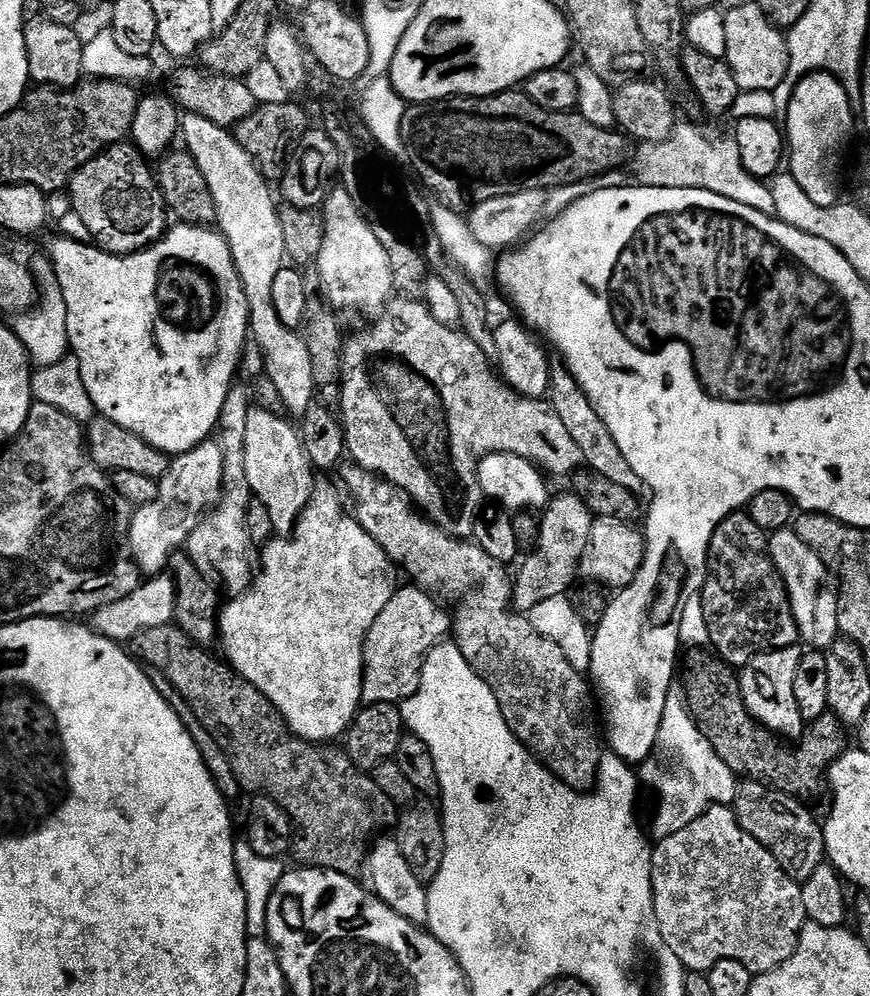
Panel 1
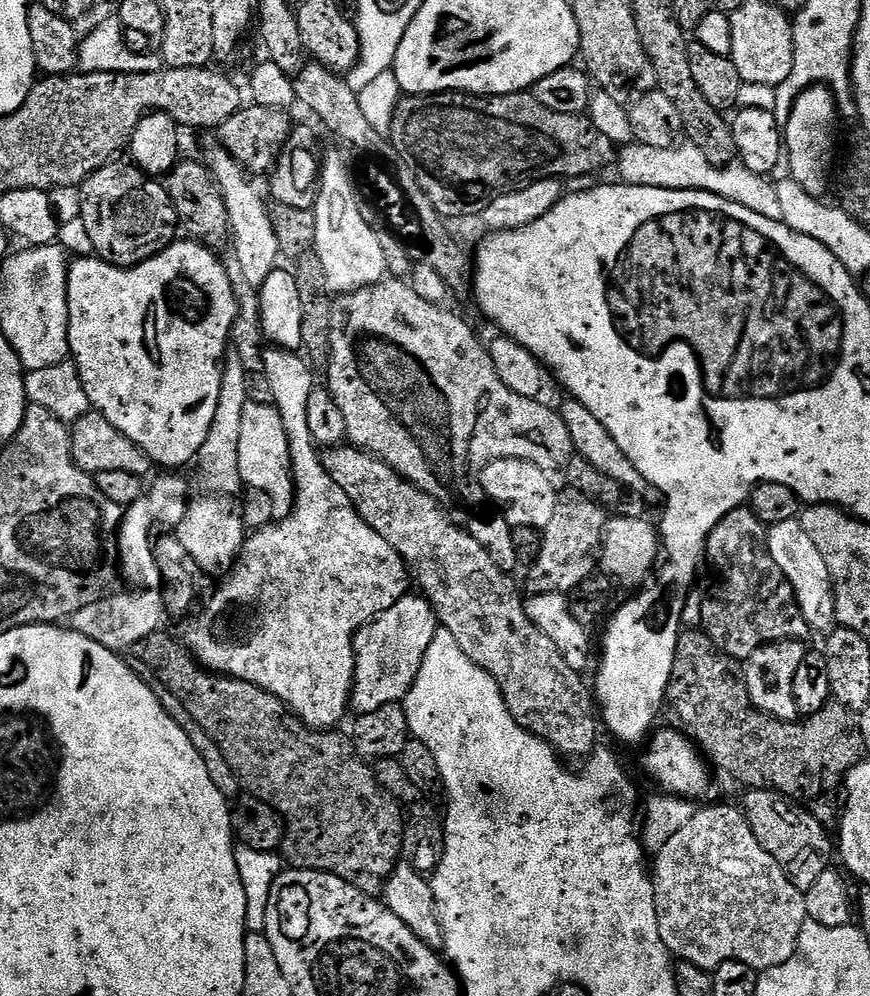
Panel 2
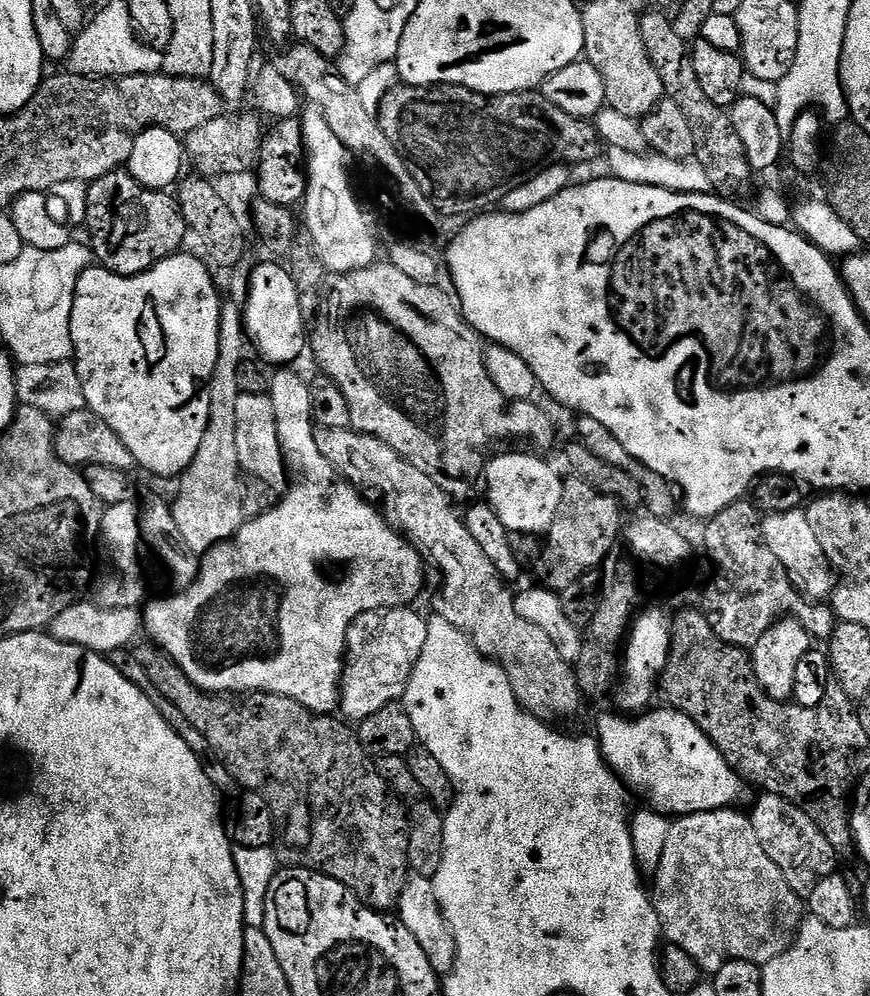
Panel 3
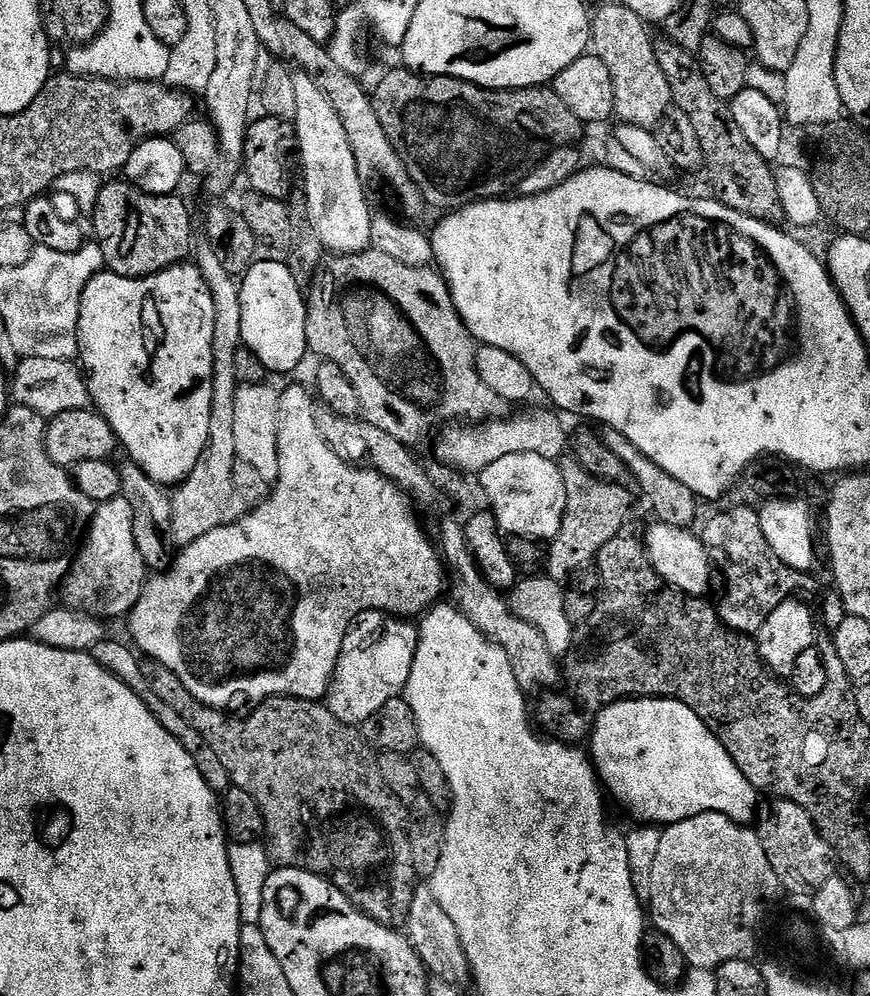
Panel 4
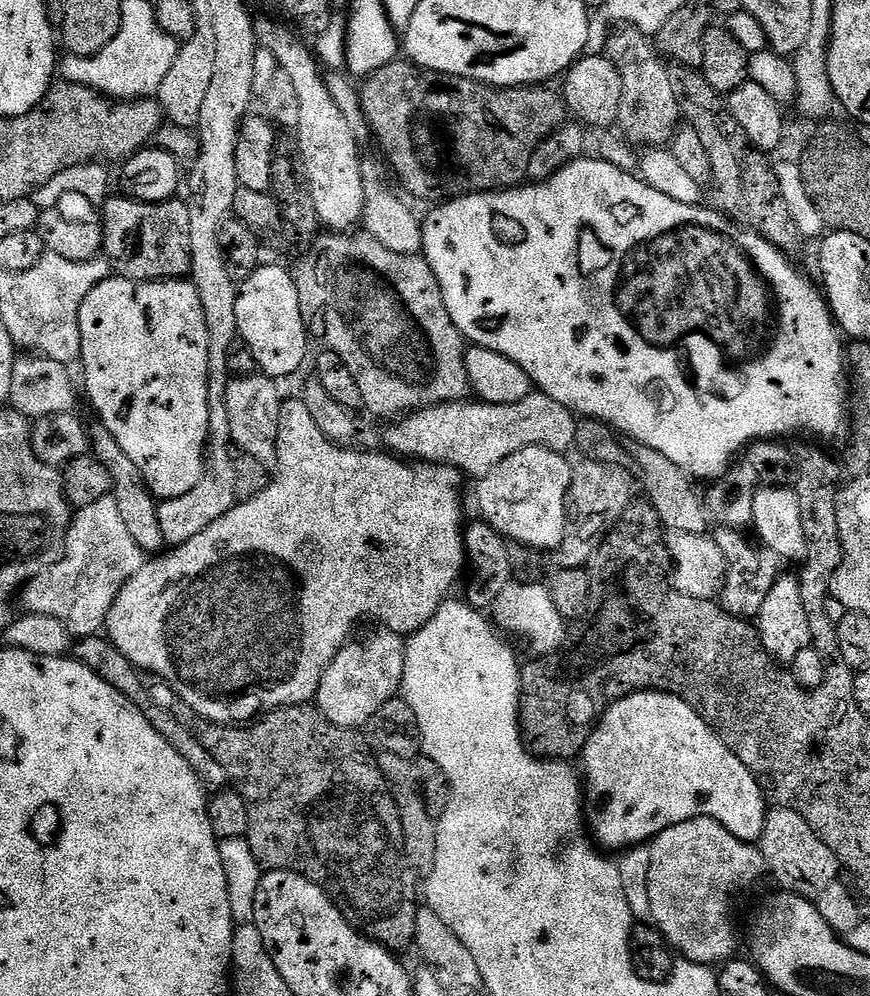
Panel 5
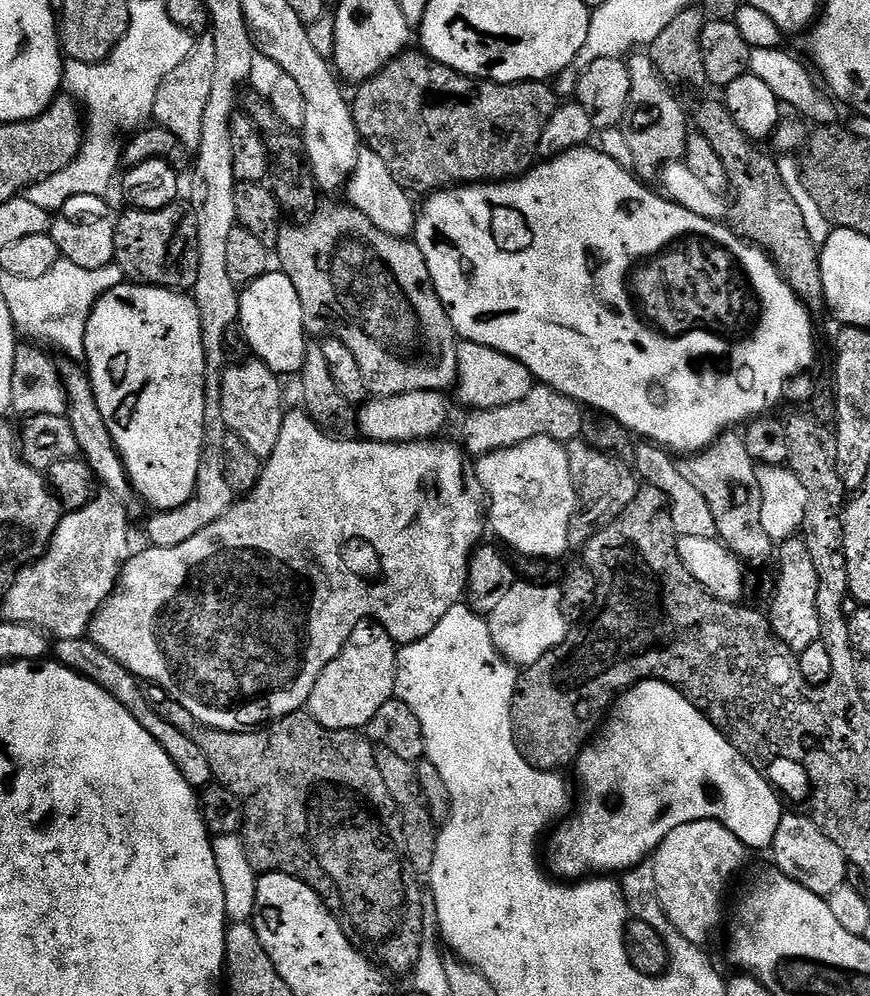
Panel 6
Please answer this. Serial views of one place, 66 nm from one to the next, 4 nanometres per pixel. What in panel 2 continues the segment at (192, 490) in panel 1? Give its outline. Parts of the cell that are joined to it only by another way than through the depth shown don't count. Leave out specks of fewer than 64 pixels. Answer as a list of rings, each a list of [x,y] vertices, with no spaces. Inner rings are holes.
[[[160,474],[156,480],[156,489],[140,496],[138,502],[134,502],[124,513],[124,520],[118,529],[118,543],[120,546],[119,567],[122,569],[122,576],[129,580],[129,585],[139,586],[144,590],[156,590],[161,587],[160,571],[158,562],[154,556],[152,545],[154,533],[157,531],[156,524],[161,524],[161,529],[179,529],[186,501],[190,496],[190,484],[180,477],[180,474]]]

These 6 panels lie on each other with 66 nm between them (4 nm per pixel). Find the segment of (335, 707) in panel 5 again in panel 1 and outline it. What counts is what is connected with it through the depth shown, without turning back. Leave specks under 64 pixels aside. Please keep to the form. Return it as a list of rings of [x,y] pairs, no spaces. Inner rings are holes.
[[[415,586],[397,587],[396,593],[386,602],[386,608],[370,626],[368,637],[364,643],[364,681],[362,682],[362,701],[370,704],[399,705],[412,697],[420,685],[422,666],[430,654],[430,650],[449,635],[452,627],[452,616],[444,613],[439,603],[427,592]]]

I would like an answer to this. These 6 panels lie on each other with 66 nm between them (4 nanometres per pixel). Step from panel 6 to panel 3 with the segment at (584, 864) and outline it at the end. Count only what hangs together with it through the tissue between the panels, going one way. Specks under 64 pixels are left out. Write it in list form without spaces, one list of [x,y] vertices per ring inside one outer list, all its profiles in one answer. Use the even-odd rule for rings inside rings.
[[[653,707],[643,714],[615,714],[604,716],[596,724],[594,735],[600,742],[604,762],[620,777],[625,788],[636,792],[649,809],[669,818],[689,816],[695,812],[713,812],[719,808],[732,808],[740,800],[740,775],[726,762],[726,758],[710,742],[710,738],[684,712],[677,708]]]

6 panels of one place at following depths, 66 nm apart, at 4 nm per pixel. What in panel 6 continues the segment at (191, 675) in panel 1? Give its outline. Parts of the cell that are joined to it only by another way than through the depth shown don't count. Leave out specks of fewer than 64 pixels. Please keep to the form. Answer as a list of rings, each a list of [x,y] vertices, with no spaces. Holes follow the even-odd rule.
[[[179,706],[171,707],[160,708],[162,718],[166,718],[166,722],[178,726],[178,730],[182,730],[182,734],[186,734],[186,738],[191,738],[197,746],[202,746],[202,754],[206,754],[206,758],[210,758],[210,770],[215,783],[223,784],[224,787],[230,789],[244,805],[242,839],[246,858],[250,858],[250,866],[254,866],[254,870],[258,874],[277,872],[306,882],[306,886],[315,890],[322,898],[324,905],[332,911],[332,917],[342,926],[348,941],[360,949],[373,964],[380,965],[388,974],[393,974],[392,972],[411,973],[419,960],[420,948],[426,943],[426,937],[424,937],[426,923],[423,912],[425,893],[420,892],[420,884],[416,881],[419,880],[418,874],[408,863],[408,856],[404,852],[404,837],[400,835],[396,803],[394,798],[390,798],[390,790],[386,790],[386,782],[382,782],[382,770],[378,770],[376,761],[376,748],[367,735],[361,734],[359,731],[330,730],[317,722],[306,710],[283,716],[282,719],[273,720],[271,724],[255,730],[227,732],[198,722],[198,718],[194,718],[194,714],[190,714],[190,710]]]

